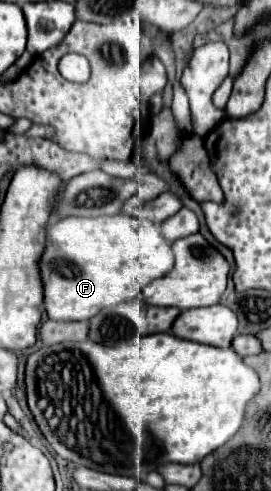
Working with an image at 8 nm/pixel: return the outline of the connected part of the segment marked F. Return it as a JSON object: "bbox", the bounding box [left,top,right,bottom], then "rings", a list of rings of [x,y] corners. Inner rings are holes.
{"bbox":[38,213,142,321],"rings":[[[118,213],[100,217],[66,217],[46,227],[46,249],[38,261],[40,277],[44,283],[44,309],[52,321],[84,321],[92,319],[102,307],[124,303],[140,295],[140,259],[142,245],[138,237],[140,219]]]}

